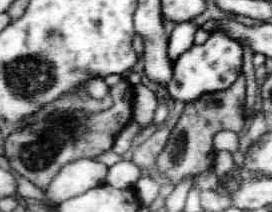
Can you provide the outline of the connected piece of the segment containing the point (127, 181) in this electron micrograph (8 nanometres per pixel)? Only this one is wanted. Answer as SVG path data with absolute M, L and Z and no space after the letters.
M118 162L110 166L106 174L106 184L114 188L132 188L140 178L140 168L136 168L134 162Z

